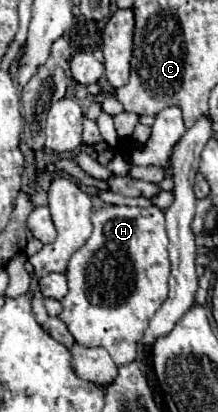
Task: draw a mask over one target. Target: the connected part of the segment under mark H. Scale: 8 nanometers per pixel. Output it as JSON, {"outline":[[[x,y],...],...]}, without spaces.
{"outline":[[[109,205],[97,209],[91,221],[93,221],[91,237],[69,259],[69,267],[67,267],[69,293],[61,299],[63,311],[59,313],[59,319],[67,325],[69,333],[75,337],[79,345],[83,347],[103,345],[117,365],[127,365],[133,361],[137,341],[139,337],[143,337],[151,317],[167,299],[167,281],[169,281],[171,263],[167,255],[169,241],[165,233],[165,217],[163,211],[155,205],[149,209]]]}

